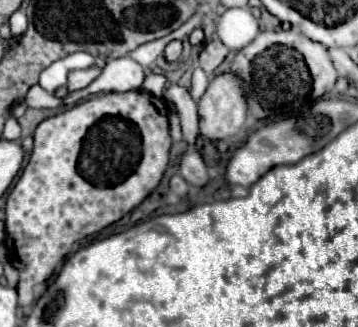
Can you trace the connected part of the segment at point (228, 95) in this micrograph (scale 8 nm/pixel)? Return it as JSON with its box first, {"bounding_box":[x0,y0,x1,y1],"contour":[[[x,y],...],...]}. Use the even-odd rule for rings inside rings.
{"bounding_box":[199,71,247,141],"contour":[[[225,71],[219,73],[211,79],[205,95],[199,101],[199,129],[201,135],[209,141],[217,141],[217,139],[227,139],[239,133],[239,129],[245,123],[247,117],[247,101],[245,101],[245,91],[243,91],[243,81],[239,75],[235,75],[233,71]]]}

